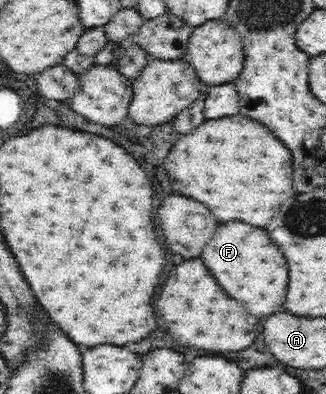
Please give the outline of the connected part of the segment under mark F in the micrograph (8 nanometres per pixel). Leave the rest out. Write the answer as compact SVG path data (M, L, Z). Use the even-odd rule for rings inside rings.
M228 222L208 240L200 258L226 294L240 300L248 314L270 316L282 312L288 284L288 264L264 228L254 228L244 222Z

